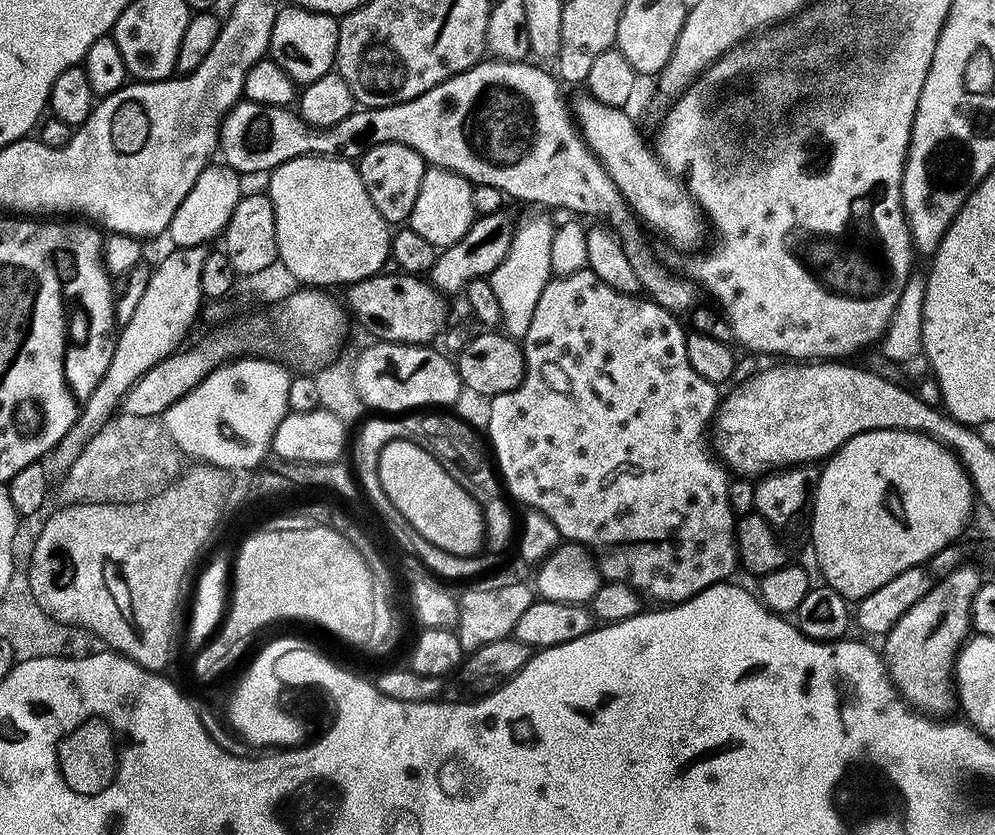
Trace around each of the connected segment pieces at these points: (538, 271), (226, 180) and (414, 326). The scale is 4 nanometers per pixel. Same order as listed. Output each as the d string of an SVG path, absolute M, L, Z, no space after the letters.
M528 220L517 227L512 233L510 250L506 258L491 276L487 277L494 294L498 297L498 306L502 306L502 328L513 338L523 338L526 330L530 330L530 318L534 318L534 306L538 306L538 297L553 279L554 273L550 266L550 246L554 231L553 221Z
M220 162L209 163L202 174L198 174L198 182L194 182L190 194L182 198L182 206L178 206L168 227L167 239L172 239L171 243L178 248L207 245L215 236L217 239L230 222L242 195L240 181L241 177L234 169Z
M384 275L367 276L357 284L349 284L343 289L342 300L351 319L360 320L361 326L380 342L431 345L435 341L432 339L436 335L437 339L449 323L445 297L419 275Z

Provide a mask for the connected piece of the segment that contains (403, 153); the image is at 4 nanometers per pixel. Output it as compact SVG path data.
M386 142L366 147L358 160L362 186L366 186L366 194L370 194L370 202L374 202L374 210L382 214L389 226L400 226L408 221L414 210L414 202L418 202L418 190L422 186L422 178L426 171L426 162L410 146L398 142Z

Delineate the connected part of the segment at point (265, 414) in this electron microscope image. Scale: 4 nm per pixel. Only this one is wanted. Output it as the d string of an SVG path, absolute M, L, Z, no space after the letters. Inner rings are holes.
M241 358L233 360L224 364L221 368L216 368L206 379L202 382L198 382L198 386L194 386L194 390L190 390L182 399L168 407L162 417L164 429L168 432L170 439L172 439L180 448L181 452L183 452L183 455L188 458L193 456L193 461L211 464L213 468L223 468L225 470L231 470L231 468L233 468L234 471L242 472L242 474L247 473L249 470L259 469L261 465L269 459L270 453L272 452L272 439L274 438L274 434L278 430L282 418L289 413L288 399L290 398L291 381L292 376L290 375L289 369L285 367L283 363L277 362L275 359Z

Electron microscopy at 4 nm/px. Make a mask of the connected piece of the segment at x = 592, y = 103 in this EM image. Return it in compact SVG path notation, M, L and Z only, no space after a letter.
M589 94L582 96L581 100L574 104L574 119L580 135L588 144L588 149L602 162L602 166L608 171L613 182L620 187L620 192L632 207L632 211L647 227L649 224L654 231L661 232L666 239L682 248L692 248L700 243L704 236L704 224L706 228L706 217L695 198L688 193L687 183L676 173L671 172L649 145L648 148L644 145L635 122L627 116L624 108L611 108L598 102Z

